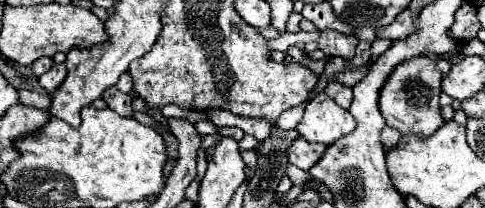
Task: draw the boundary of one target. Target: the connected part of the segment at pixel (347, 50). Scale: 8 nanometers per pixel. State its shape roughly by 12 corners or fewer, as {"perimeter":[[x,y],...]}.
{"perimeter":[[323,29],[317,41],[325,55],[353,59],[353,35]]}

